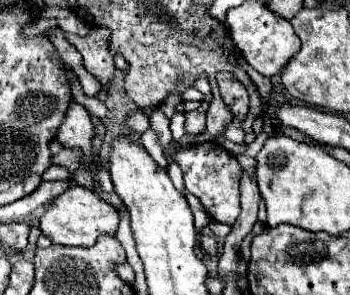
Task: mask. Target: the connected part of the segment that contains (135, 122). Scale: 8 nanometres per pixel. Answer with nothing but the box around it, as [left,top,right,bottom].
[125,110,149,134]

